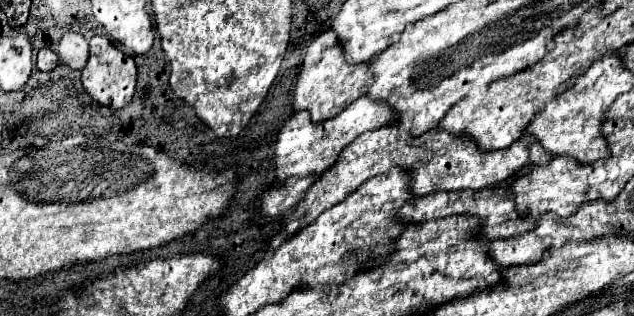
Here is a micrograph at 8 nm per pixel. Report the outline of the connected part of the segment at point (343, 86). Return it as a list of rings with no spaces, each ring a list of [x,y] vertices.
[[[331,31],[319,35],[309,47],[303,59],[303,65],[297,73],[293,109],[309,111],[313,123],[323,123],[337,115],[343,107],[351,105],[361,95],[361,87],[367,83],[367,65],[349,65],[343,55],[339,55],[339,43],[335,43],[335,35]]]

